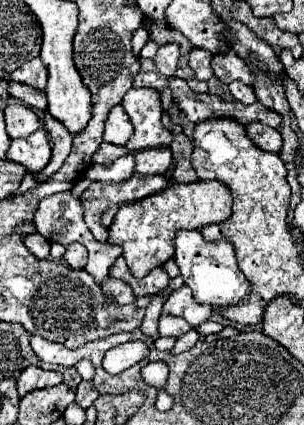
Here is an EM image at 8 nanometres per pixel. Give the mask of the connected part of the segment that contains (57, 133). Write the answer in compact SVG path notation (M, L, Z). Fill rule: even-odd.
M47 110L43 112L43 128L47 130L47 134L51 138L53 156L51 156L49 164L39 174L35 174L37 180L41 180L41 182L47 180L51 174L55 174L61 168L61 164L65 162L65 158L67 158L67 154L71 150L71 140L73 140L73 136L69 136L67 128L59 120L55 120Z

